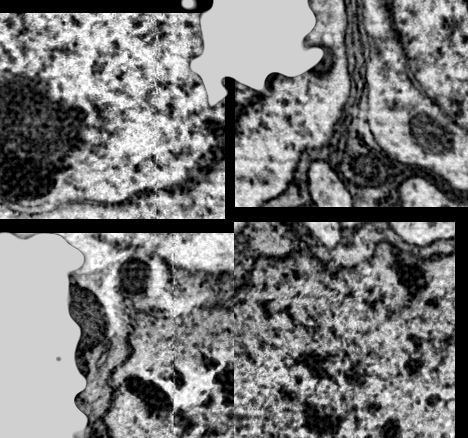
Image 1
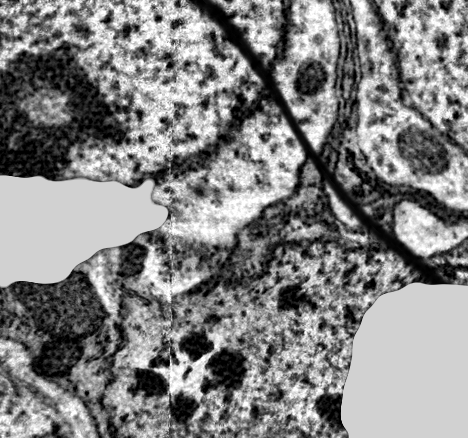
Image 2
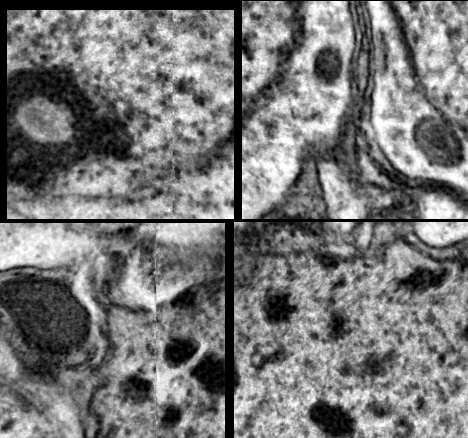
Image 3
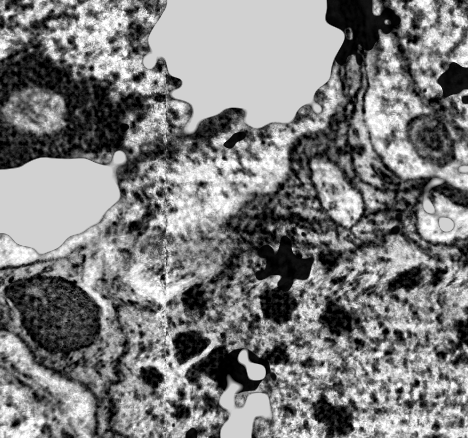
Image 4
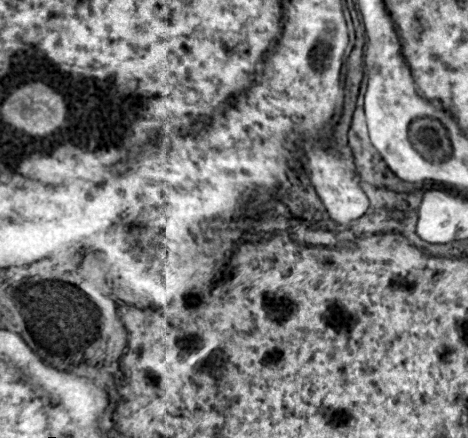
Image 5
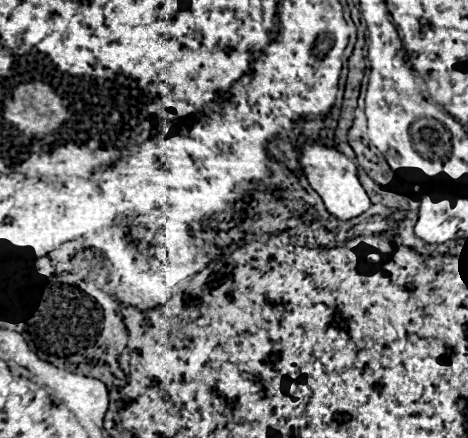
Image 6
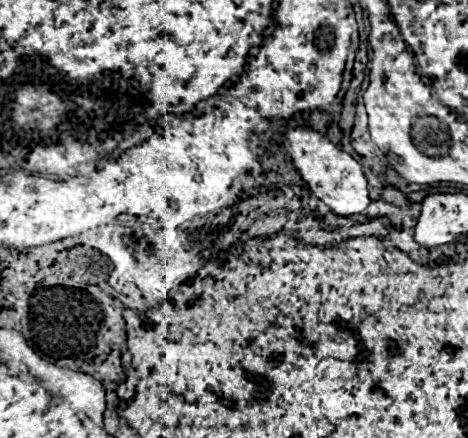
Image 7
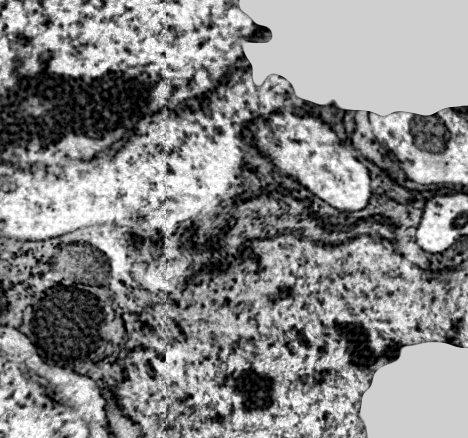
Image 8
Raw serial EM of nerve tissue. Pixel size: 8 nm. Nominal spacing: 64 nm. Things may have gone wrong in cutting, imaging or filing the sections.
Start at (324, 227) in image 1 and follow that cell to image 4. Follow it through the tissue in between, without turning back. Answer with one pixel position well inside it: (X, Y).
(343, 204)

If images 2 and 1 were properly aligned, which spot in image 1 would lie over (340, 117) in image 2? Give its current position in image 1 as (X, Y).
(350, 96)

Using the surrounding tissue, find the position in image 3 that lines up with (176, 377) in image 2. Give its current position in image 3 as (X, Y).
(162, 384)

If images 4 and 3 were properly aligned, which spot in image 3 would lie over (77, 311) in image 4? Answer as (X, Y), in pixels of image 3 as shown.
(67, 315)

